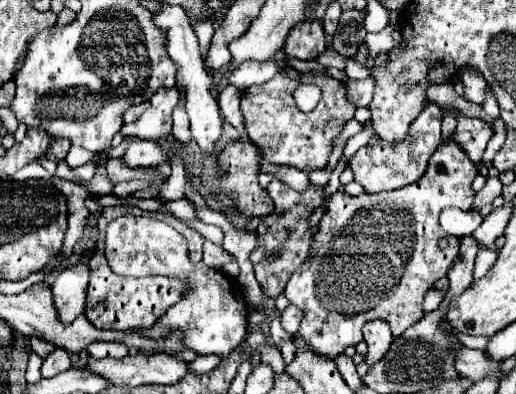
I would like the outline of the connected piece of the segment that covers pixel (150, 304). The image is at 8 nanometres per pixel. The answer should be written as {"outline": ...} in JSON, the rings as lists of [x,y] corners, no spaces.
{"outline":[[[119,206],[103,208],[99,216],[99,236],[97,236],[97,248],[93,256],[89,258],[89,286],[87,286],[87,308],[85,316],[95,328],[107,328],[107,330],[127,330],[127,328],[149,328],[155,324],[159,316],[167,312],[169,306],[173,306],[181,294],[185,292],[185,284],[177,278],[167,276],[149,276],[149,278],[123,278],[111,272],[105,256],[103,256],[103,230],[111,220],[119,216]]]}

